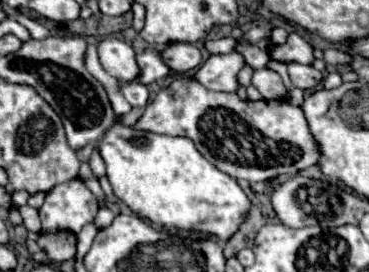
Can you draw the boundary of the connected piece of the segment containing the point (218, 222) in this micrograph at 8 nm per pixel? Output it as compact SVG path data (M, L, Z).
M115 123L105 137L99 139L99 151L115 197L155 225L197 231L227 241L251 211L251 199L239 183L213 167L187 137L135 131L133 127Z

